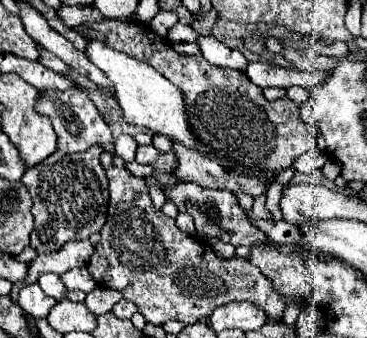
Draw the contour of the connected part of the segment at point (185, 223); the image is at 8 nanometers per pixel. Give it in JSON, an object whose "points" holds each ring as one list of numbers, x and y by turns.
{"points":[[179,213,177,215,177,227,189,235,195,235,195,223,193,223,193,217,189,213]]}

